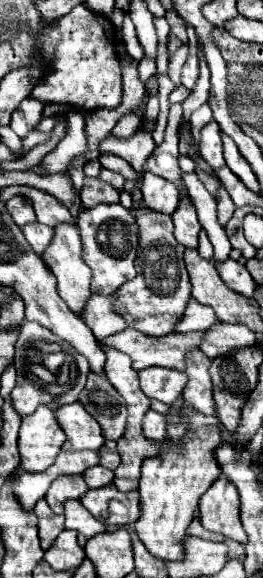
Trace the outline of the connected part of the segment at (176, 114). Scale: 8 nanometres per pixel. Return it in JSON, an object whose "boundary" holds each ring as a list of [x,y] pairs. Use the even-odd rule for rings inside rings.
{"boundary":[[[171,104],[171,112],[169,112],[169,124],[165,130],[165,140],[163,144],[159,144],[151,158],[143,164],[143,170],[159,174],[171,182],[175,182],[175,186],[181,190],[179,184],[183,184],[181,180],[181,170],[179,170],[179,122],[181,122],[183,110],[181,104]]]}

